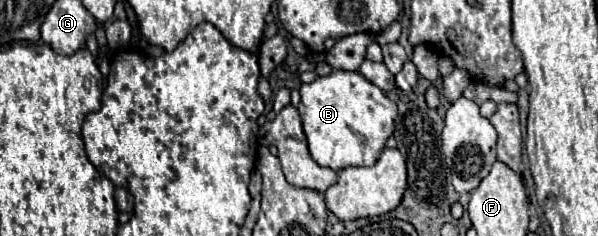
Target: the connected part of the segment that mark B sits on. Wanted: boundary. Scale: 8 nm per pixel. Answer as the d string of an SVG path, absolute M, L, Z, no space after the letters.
M333 70L329 76L319 76L315 82L303 84L297 110L313 160L331 170L375 164L387 138L395 130L397 118L397 106L383 90L365 80L359 72L343 70Z

